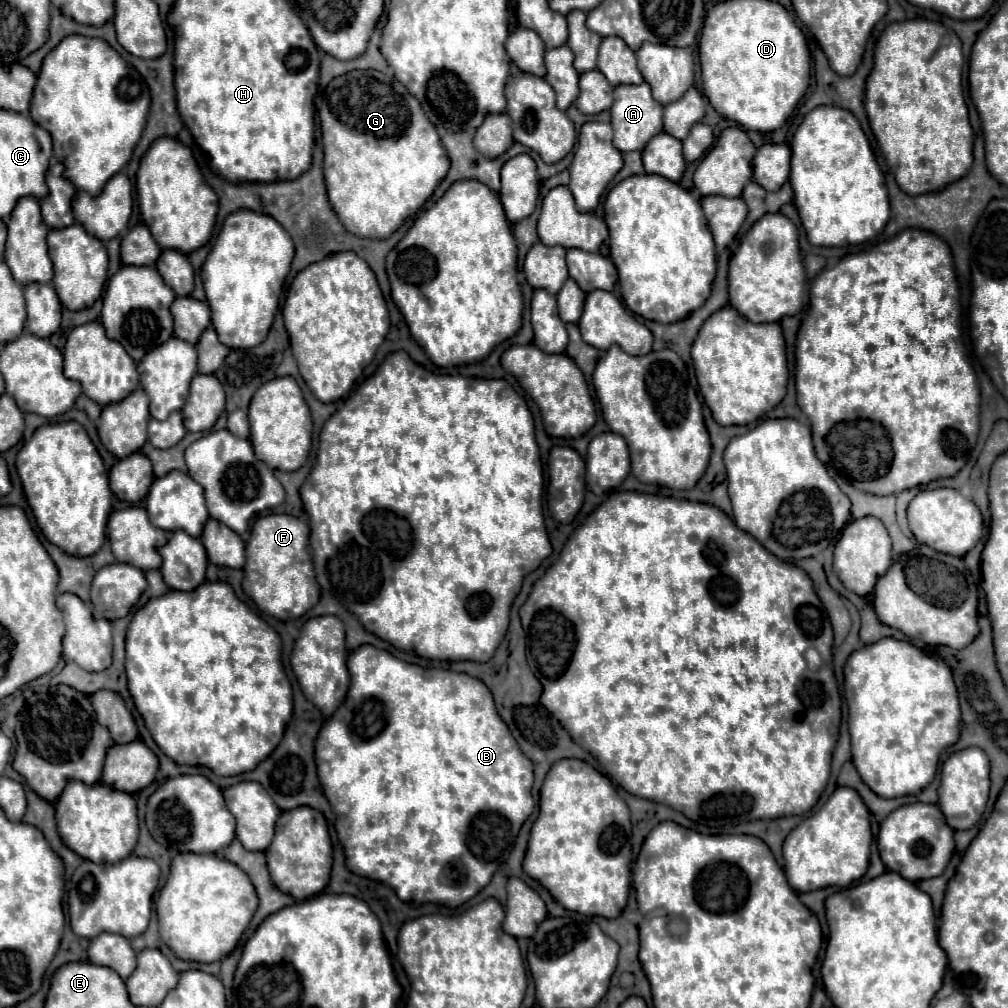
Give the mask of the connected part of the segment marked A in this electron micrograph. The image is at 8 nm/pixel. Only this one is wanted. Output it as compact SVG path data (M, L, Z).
M618 85L614 89L614 103L612 103L612 129L614 129L614 147L622 153L626 151L642 151L654 135L662 131L662 111L664 107L654 101L650 85Z

